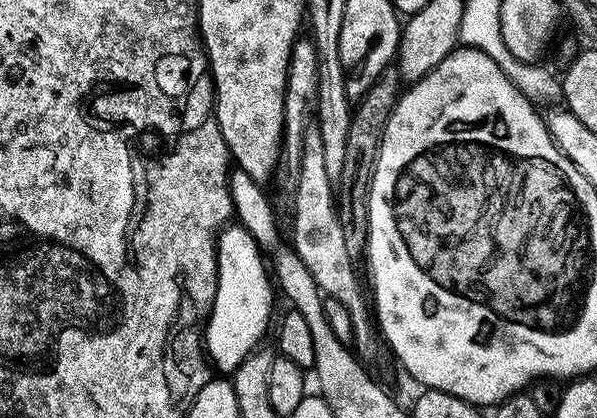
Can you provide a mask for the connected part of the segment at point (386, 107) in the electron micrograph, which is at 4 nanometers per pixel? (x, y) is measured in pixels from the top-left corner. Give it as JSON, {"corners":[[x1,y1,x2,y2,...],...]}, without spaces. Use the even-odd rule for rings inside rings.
{"corners":[[387,71,365,92,364,97,356,102,352,110,353,122,350,123,350,135,347,138,347,159,344,160,343,175,336,194,337,207,341,211,343,235,347,239,347,251,354,263,360,262,367,253,369,196,371,195,373,172,377,166,381,141,385,137,385,128,402,96,403,82,400,72]]}

